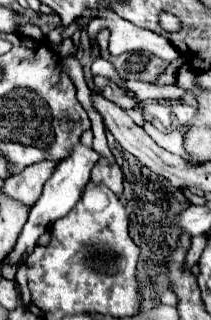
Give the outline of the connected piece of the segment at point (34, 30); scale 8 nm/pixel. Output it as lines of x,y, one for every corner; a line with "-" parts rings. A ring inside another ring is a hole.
32,22
22,24
22,26
20,26
20,34
22,34
22,36
30,36
32,40
38,40
38,42
44,40
44,32
42,32
42,28
40,28
38,24
32,24

